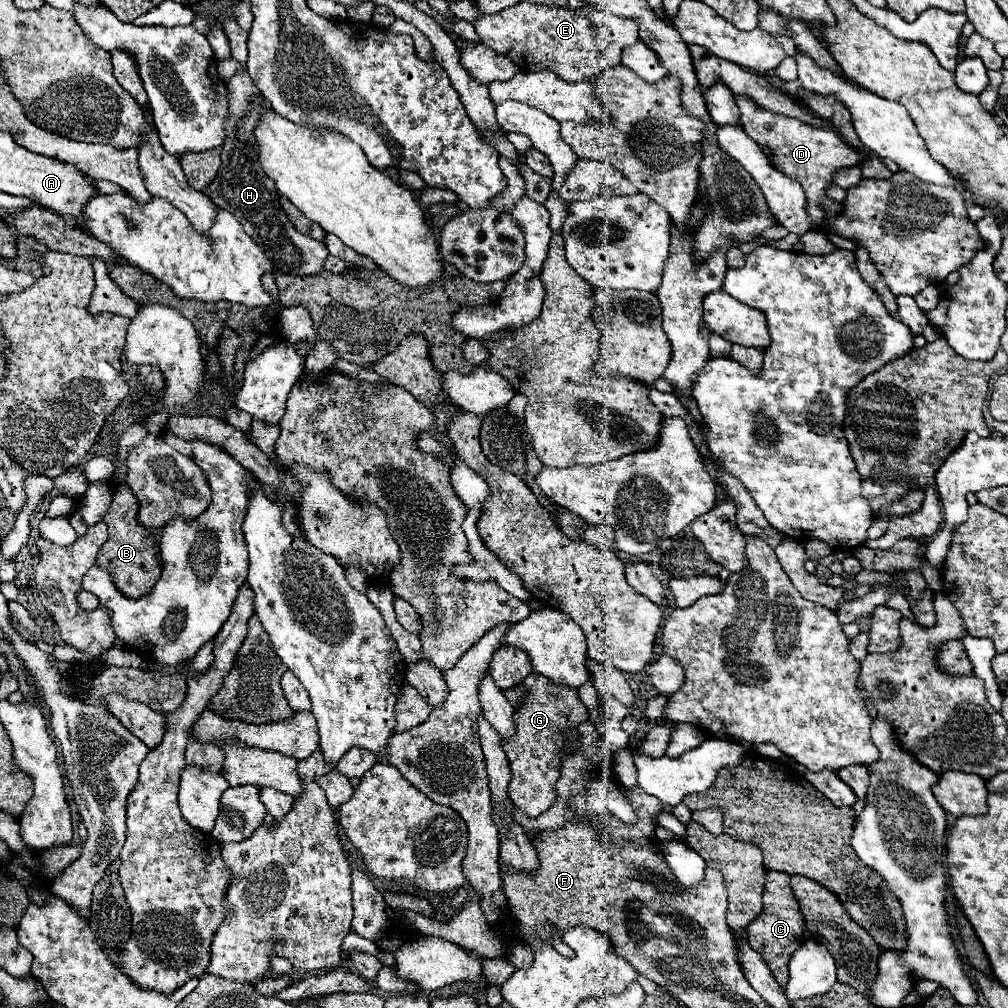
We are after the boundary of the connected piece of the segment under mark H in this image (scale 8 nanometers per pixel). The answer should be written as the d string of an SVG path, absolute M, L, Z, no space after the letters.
M261 100L253 106L253 110L241 120L241 128L235 138L227 138L223 142L221 152L221 170L217 178L209 184L209 198L213 204L217 204L223 210L229 210L237 216L237 220L243 224L245 232L257 242L267 258L273 262L273 266L281 272L295 274L295 276L311 276L323 270L323 262L329 256L329 250L323 242L313 240L301 232L295 230L295 226L289 222L287 214L279 206L277 190L273 186L273 180L267 178L257 162L257 142L253 138L253 126L257 124L257 118L261 114Z

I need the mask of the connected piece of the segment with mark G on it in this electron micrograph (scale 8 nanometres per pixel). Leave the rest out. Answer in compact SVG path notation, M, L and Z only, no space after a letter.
M531 672L523 686L527 686L527 698L521 708L513 714L517 734L503 742L503 750L511 762L513 778L509 782L509 798L523 810L529 818L537 818L555 802L555 782L559 780L559 764L563 758L561 746L565 746L563 730L569 726L579 726L589 718L585 704L571 686L561 686L543 674Z

